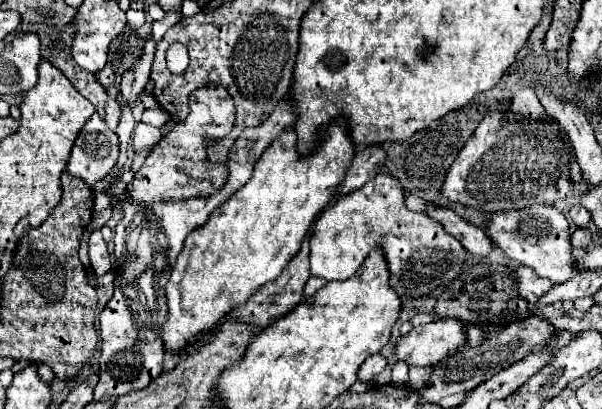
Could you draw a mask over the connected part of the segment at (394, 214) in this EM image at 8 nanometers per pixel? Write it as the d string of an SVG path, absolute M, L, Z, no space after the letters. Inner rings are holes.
M379 173L361 189L333 201L313 223L309 245L311 275L325 281L345 281L353 277L369 251L381 245L385 255L390 255L387 260L391 285L403 297L403 307L407 307L409 297L429 295L441 283L457 277L467 263L467 251L453 235L443 231L441 223L425 213L409 211L403 205L403 187L387 173Z

